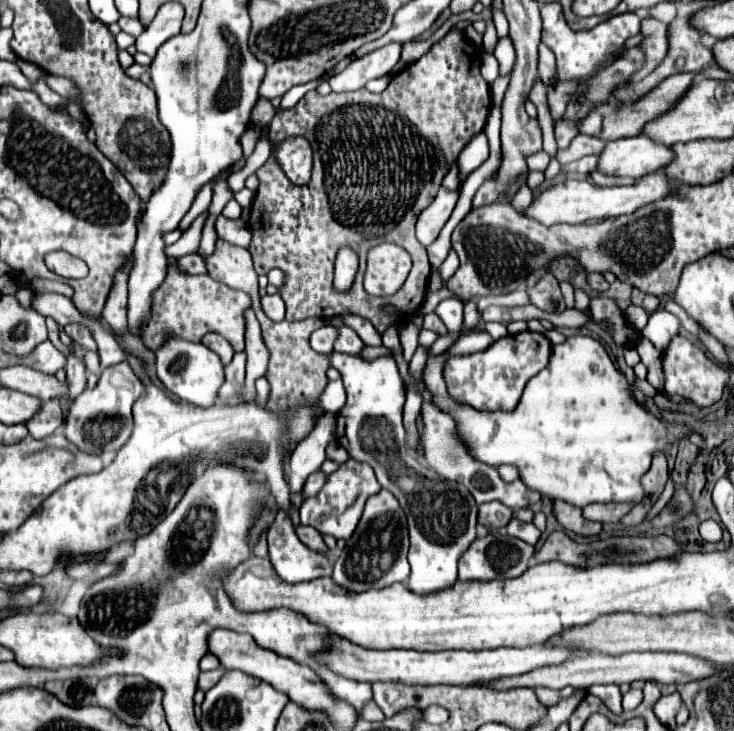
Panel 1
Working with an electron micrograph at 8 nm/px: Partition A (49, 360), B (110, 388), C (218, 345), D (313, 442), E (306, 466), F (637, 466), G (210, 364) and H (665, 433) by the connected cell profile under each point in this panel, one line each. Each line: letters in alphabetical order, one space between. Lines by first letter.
A
B
C
D E
F H
G

